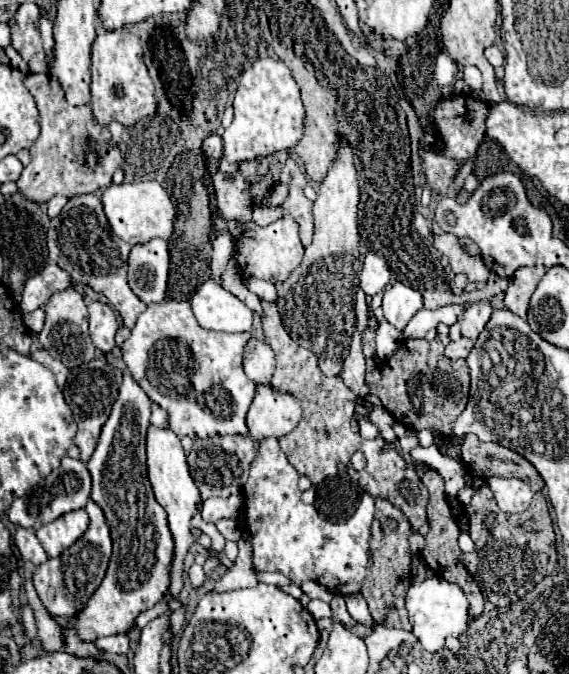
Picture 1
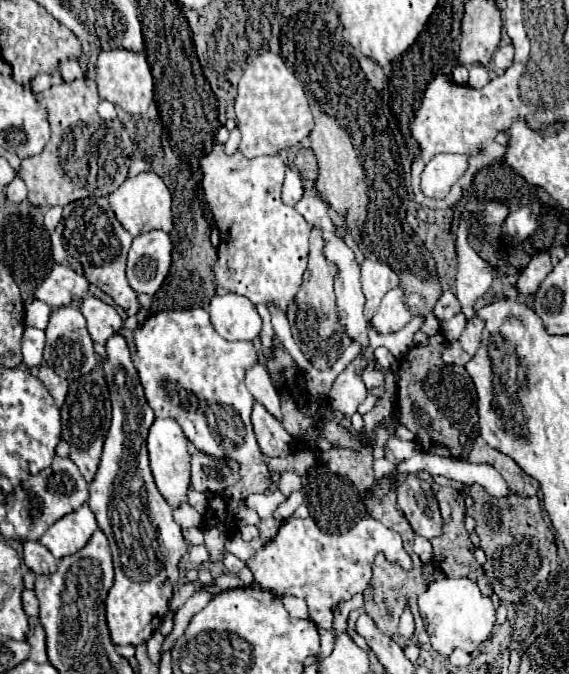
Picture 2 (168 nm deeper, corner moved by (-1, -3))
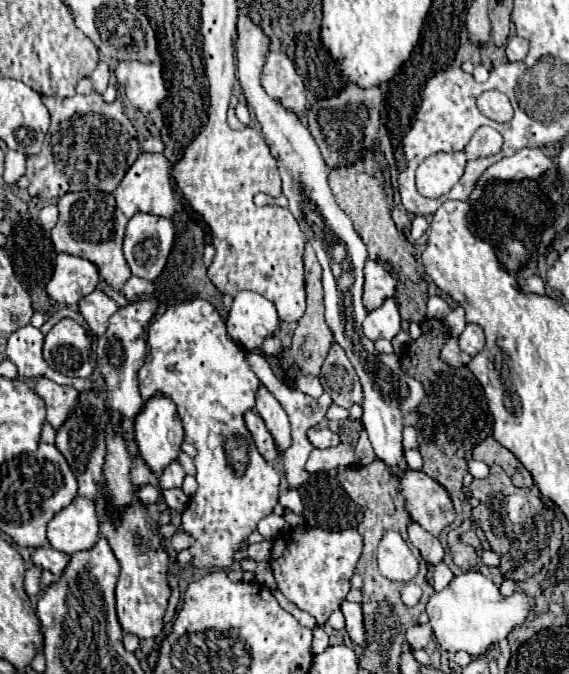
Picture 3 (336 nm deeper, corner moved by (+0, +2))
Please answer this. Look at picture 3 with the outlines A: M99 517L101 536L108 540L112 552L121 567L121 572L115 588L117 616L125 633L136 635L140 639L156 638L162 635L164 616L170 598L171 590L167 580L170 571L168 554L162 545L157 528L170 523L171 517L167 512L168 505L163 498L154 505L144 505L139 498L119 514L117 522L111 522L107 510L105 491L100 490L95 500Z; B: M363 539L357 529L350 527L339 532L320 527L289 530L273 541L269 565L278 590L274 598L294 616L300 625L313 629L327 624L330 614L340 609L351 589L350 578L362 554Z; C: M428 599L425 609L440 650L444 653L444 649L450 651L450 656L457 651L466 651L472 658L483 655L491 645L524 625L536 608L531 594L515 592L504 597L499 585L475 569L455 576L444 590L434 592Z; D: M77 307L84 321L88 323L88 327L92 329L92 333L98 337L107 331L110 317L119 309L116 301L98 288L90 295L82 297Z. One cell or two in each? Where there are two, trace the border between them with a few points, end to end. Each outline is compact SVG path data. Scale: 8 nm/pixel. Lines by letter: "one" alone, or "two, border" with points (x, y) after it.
A: one
B: two, border (278, 590), (299, 608), (307, 612), (317, 625)
C: one
D: one

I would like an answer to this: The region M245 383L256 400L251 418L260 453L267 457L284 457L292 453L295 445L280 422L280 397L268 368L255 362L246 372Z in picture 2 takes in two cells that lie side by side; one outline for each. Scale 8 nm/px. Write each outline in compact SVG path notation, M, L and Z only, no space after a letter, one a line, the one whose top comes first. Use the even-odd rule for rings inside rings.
M259 361L255 362L246 372L245 383L253 398L263 404L263 407L267 408L267 411L278 420L282 420L280 397L272 384L268 368L265 368Z
M255 401L251 418L260 453L267 457L284 457L292 453L295 445L291 436L263 404Z

